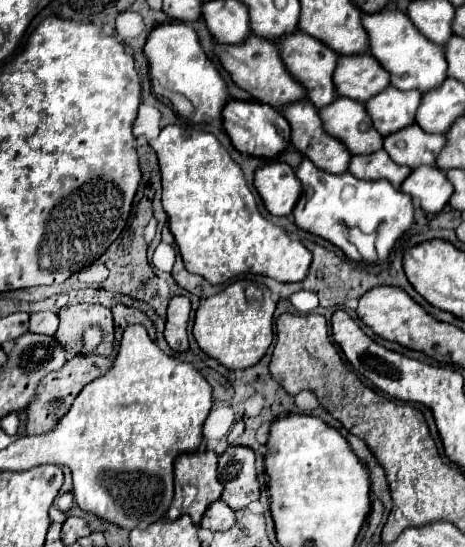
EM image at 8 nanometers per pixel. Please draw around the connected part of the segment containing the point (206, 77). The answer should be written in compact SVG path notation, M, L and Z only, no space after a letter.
M185 23L159 25L151 31L145 43L145 57L149 61L149 77L153 95L161 101L169 101L163 91L181 93L195 105L195 123L205 123L209 119L223 119L223 109L231 101L229 87L215 63L205 55L195 31Z

